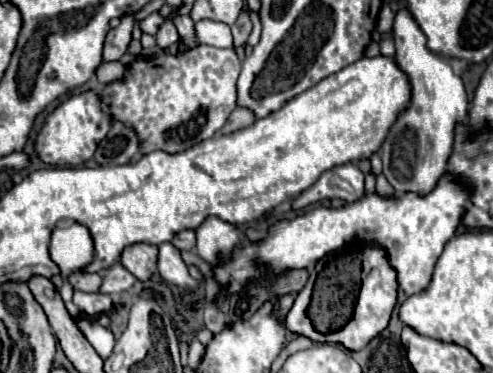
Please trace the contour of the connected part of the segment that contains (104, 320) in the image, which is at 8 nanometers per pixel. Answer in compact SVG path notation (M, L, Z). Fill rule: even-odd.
M78 312L78 318L82 320L88 320L88 322L92 322L92 324L102 324L104 328L110 328L110 324L112 324L112 314L94 314L94 316L90 316L90 314L86 314L86 312Z

